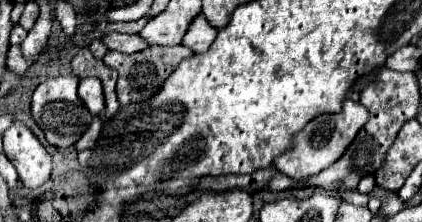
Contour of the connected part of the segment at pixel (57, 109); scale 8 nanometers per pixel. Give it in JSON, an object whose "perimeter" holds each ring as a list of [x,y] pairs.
{"perimeter":[[[73,75],[49,77],[49,79],[41,81],[33,93],[31,115],[33,115],[35,123],[43,129],[45,139],[55,147],[65,149],[65,147],[75,145],[77,139],[81,137],[81,133],[85,133],[85,129],[89,129],[89,121],[93,119],[89,109],[85,107],[85,103],[77,95],[77,83],[79,83],[79,79]]]}

